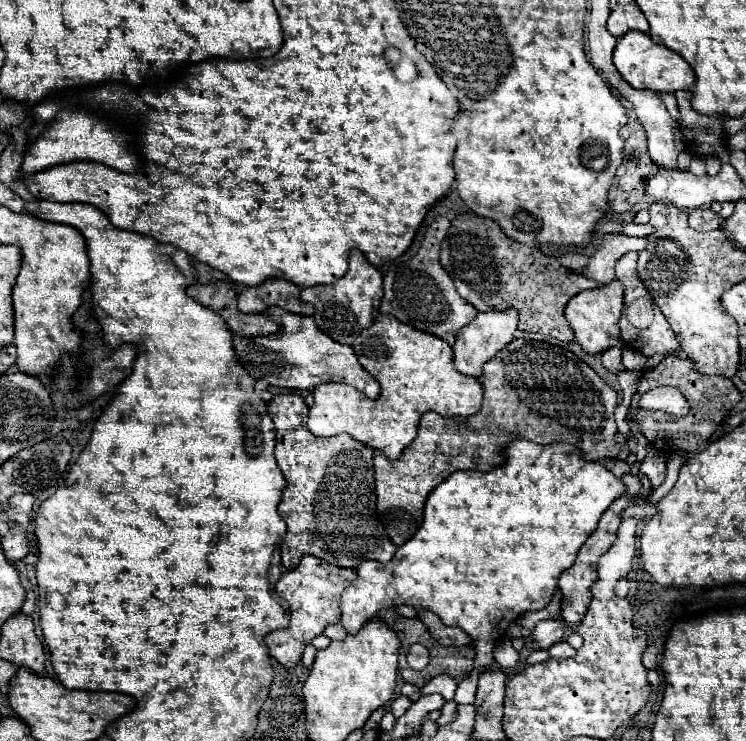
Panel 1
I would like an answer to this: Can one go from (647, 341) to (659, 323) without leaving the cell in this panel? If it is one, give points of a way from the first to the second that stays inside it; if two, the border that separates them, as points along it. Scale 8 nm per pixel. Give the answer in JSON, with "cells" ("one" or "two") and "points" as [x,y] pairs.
{"cells":"one","points":[[652,333]]}

